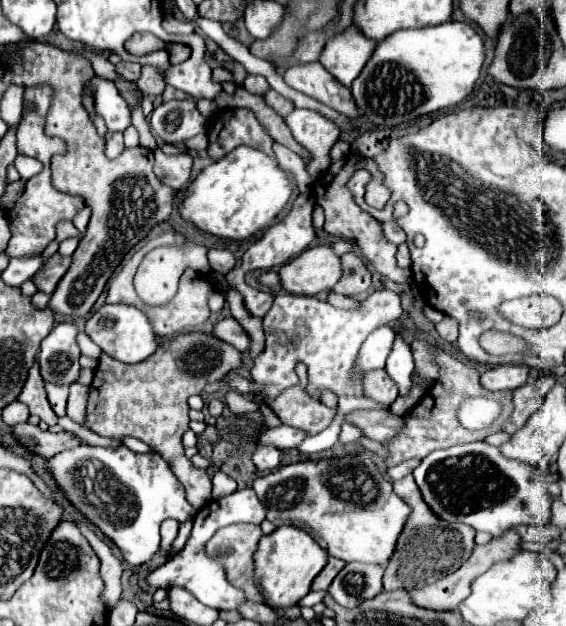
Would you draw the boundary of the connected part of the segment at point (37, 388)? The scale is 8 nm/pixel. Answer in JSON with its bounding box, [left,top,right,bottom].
[19,361,57,425]

